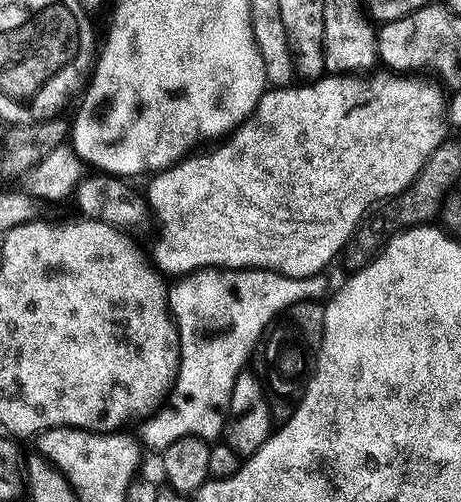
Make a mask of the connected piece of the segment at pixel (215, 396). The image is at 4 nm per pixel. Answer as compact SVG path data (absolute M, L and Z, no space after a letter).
M225 267L196 269L192 273L179 276L175 280L178 282L175 285L171 284L168 289L170 312L174 314L174 321L178 324L180 339L178 377L161 408L141 422L141 444L146 447L149 445L165 447L176 443L176 439L181 437L221 438L230 412L232 387L236 387L236 379L249 366L255 347L263 340L262 332L269 327L270 320L277 313L285 314L290 306L301 301L318 301L325 298L327 293L324 278L322 273L314 273L310 277L289 277L273 273L271 269Z

